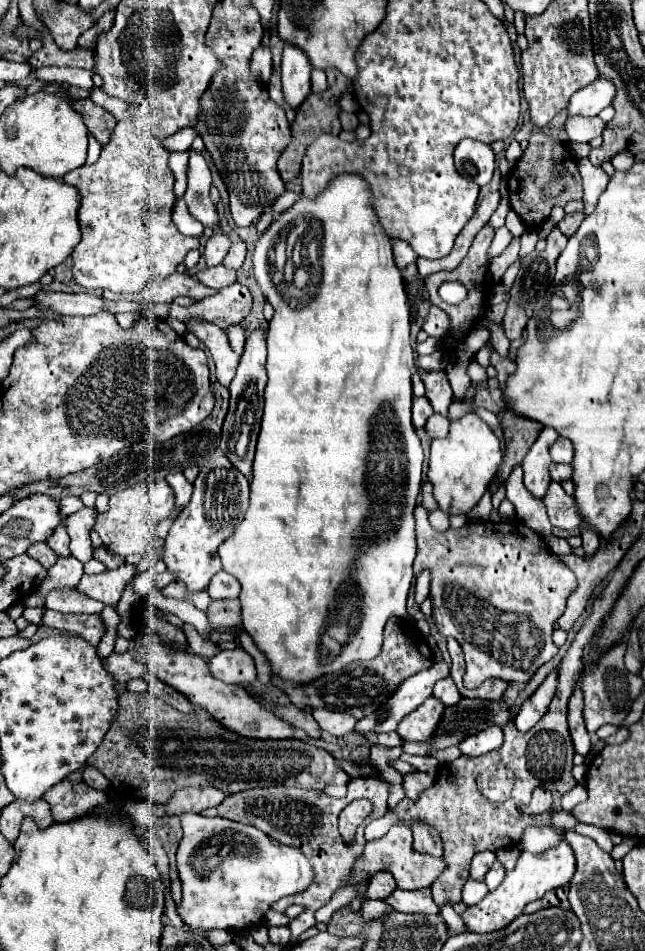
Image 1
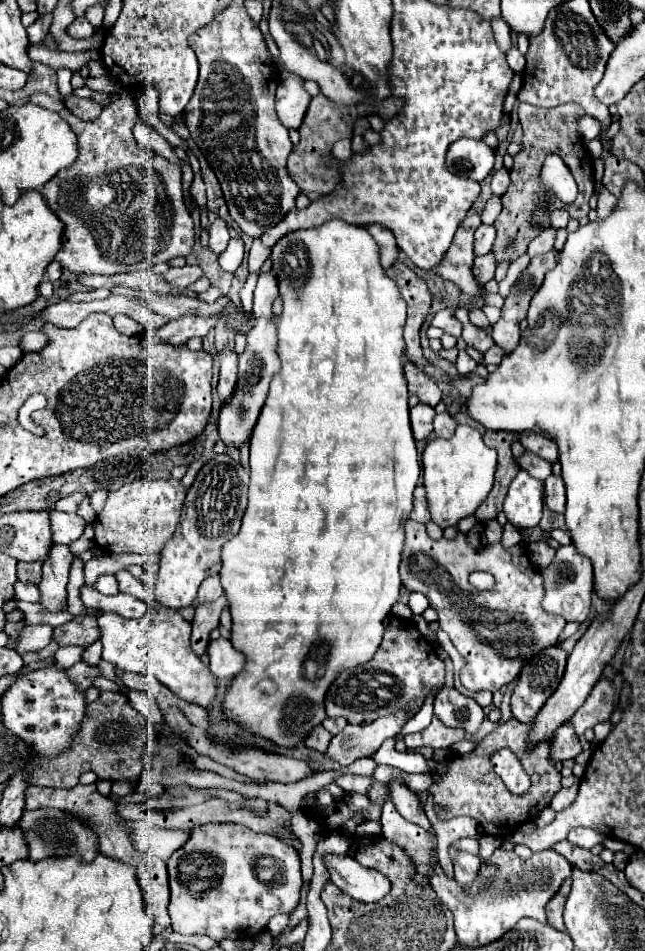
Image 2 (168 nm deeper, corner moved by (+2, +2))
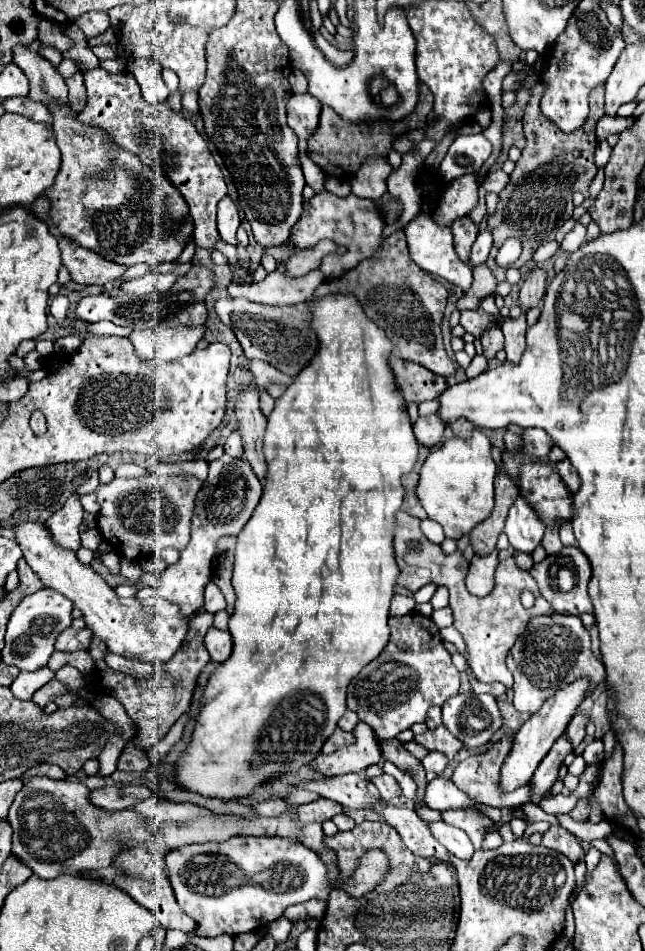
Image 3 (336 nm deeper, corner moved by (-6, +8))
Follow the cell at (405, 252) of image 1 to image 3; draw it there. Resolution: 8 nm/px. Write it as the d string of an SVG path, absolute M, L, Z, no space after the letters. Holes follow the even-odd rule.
M322 190L320 194L314 194L310 200L304 200L302 216L290 230L288 240L294 244L294 248L308 248L324 238L334 240L340 246L346 246L348 252L342 254L340 258L334 258L334 270L336 270L336 276L340 276L340 274L352 270L362 260L370 258L372 252L380 248L382 228L384 228L384 220L380 218L378 208L372 200L358 198L354 194L350 194L346 198L338 198L336 194Z

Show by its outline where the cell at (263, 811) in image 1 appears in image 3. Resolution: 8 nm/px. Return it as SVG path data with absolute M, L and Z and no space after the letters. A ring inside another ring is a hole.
M130 784L130 786L106 786L100 790L90 790L90 804L104 810L123 810L142 802L144 798L151 796L151 790L142 784Z

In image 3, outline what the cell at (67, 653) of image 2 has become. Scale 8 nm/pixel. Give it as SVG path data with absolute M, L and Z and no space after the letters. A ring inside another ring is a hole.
M46 666L46 668L40 668L38 672L20 672L16 679L10 684L10 690L16 698L22 698L22 700L30 700L32 694L36 690L40 690L44 684L48 684L50 680L54 678L54 672Z

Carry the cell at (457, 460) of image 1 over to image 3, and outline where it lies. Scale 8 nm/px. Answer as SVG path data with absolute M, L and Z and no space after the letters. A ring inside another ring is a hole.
M476 430L470 440L450 438L440 448L434 448L430 452L430 456L426 458L426 462L422 464L422 470L420 470L420 482L416 486L416 494L418 494L422 508L426 510L428 518L442 526L444 536L452 538L452 540L460 540L464 534L470 534L476 524L484 522L492 514L494 478L496 478L496 464L490 456L490 440L486 438L486 434L482 430Z

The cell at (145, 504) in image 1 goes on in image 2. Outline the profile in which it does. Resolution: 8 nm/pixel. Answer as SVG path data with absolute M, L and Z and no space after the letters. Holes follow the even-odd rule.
M138 478L130 484L124 484L120 490L108 494L106 506L94 524L96 528L94 542L104 552L110 552L110 554L124 554L124 552L158 554L166 544L166 540L170 538L170 534L174 534L174 528L180 520L184 496L186 496L186 490L174 478L170 480Z

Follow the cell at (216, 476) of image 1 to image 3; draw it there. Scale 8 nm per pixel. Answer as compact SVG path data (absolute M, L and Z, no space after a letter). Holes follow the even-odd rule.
M228 454L210 462L210 474L196 496L196 508L192 516L192 540L180 552L178 564L166 568L158 590L158 594L164 600L178 606L182 620L188 620L204 606L204 588L210 582L214 542L222 536L238 536L244 524L250 520L254 508L258 506L260 496L262 496L262 484L254 476L248 462L232 458Z

